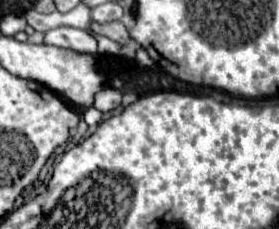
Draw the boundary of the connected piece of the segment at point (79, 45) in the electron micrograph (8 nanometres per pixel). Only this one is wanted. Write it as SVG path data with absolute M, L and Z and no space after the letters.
M56 27L52 31L46 31L44 43L54 47L68 47L76 51L90 51L90 53L96 51L96 41L86 31L74 27Z

